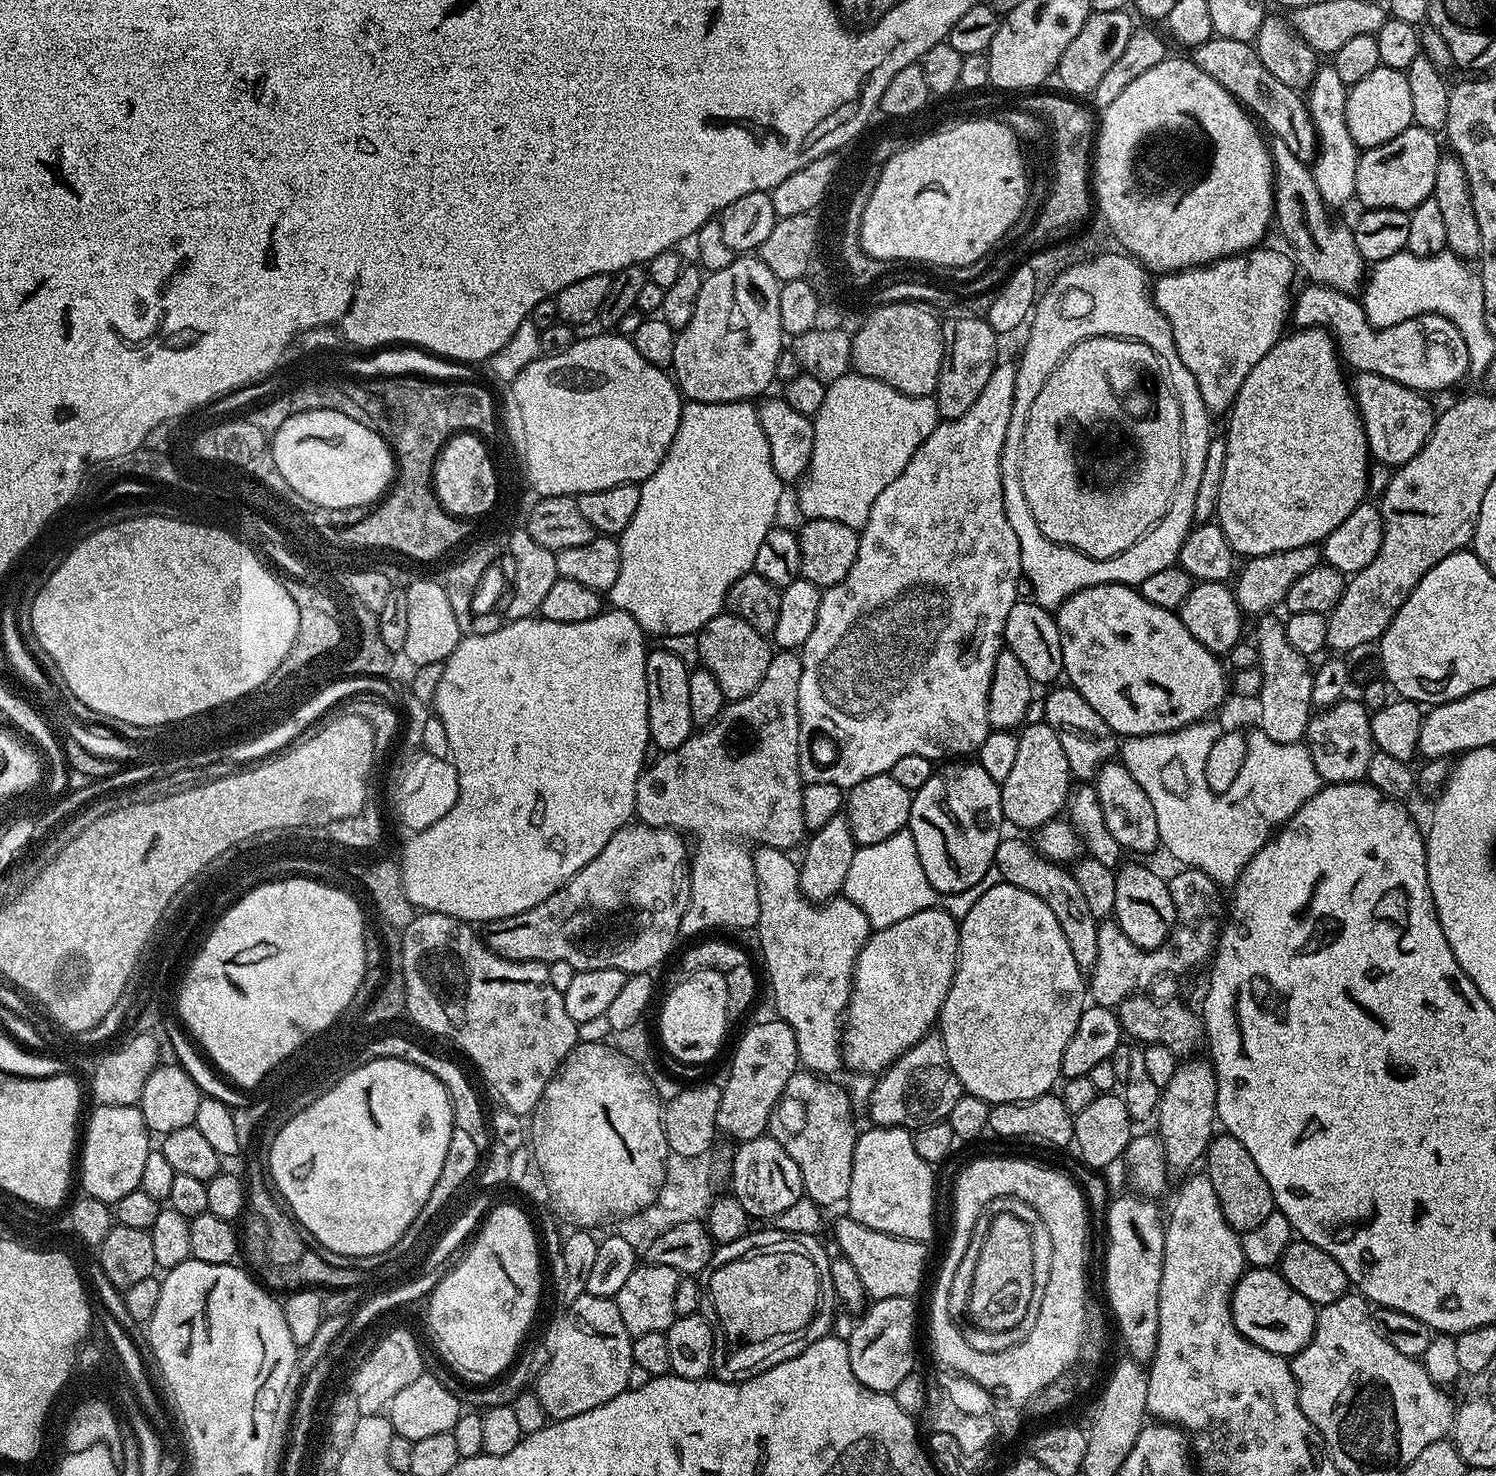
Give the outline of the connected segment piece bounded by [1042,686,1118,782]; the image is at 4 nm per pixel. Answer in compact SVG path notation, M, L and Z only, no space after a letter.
M1053 687L1049 691L1053 692L1045 699L1043 698L1042 720L1043 723L1050 726L1050 730L1054 730L1054 734L1058 734L1058 743L1065 751L1067 765L1070 766L1073 777L1079 781L1088 782L1095 777L1101 766L1109 763L1115 757L1118 742L1115 733L1109 730L1106 722L1102 721L1094 708L1078 694L1075 688L1060 687Z

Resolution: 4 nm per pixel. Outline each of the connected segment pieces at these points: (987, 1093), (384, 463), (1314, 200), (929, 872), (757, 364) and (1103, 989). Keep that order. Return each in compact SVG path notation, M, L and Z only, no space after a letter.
M1003 883L994 886L994 890L986 890L986 894L982 894L982 898L974 902L970 914L966 914L964 919L959 921L959 926L960 957L956 959L956 973L952 979L950 994L946 994L946 1002L940 1011L938 1031L946 1042L946 1058L958 1078L961 1089L969 1096L982 1098L989 1106L1033 1100L1039 1096L1049 1095L1061 1079L1062 1054L1066 1054L1066 1046L1070 1043L1070 1038L1074 1038L1074 1030L1078 1030L1078 1022L1086 1007L1086 976L1081 972L1078 962L1074 962L1070 942L1066 942L1062 926L1058 926L1058 918L1054 918L1050 906L1046 906L1042 898L1026 894L1026 890L1018 890L1018 886Z
M320 409L294 414L276 429L270 441L270 457L278 474L289 483L300 499L306 499L321 510L329 508L375 505L389 491L394 480L394 453L389 441L360 420L347 416L344 410Z
M1272 138L1267 145L1272 156L1272 183L1276 189L1274 224L1292 243L1290 252L1299 271L1303 275L1305 272L1313 284L1321 284L1338 292L1359 293L1366 279L1366 261L1354 242L1351 227L1347 223L1335 224L1328 217L1330 209L1312 178L1309 165L1299 160L1286 142Z
M948 762L941 768L944 768L941 772L940 769L933 771L930 782L914 793L907 831L914 838L914 846L918 850L922 870L926 870L926 878L930 878L930 886L941 894L951 894L970 890L970 886L978 883L986 870L993 867L1002 839L1000 827L1005 827L1006 821L1002 814L1000 785L986 774L986 770L982 770L979 762Z
M756 254L741 255L732 259L730 266L704 276L704 285L694 306L694 318L690 318L683 330L677 331L674 342L671 371L685 401L694 404L752 402L757 399L755 396L763 397L763 392L774 384L778 354L786 348L782 318L778 318L781 283Z
M1185 867L1180 880L1172 880L1170 887L1172 896L1176 900L1178 909L1178 923L1174 931L1168 937L1166 943L1160 948L1139 948L1122 934L1122 930L1115 922L1104 922L1098 930L1098 962L1094 962L1090 973L1090 1000L1093 1005L1101 1008L1119 1009L1120 1004L1127 996L1135 996L1148 990L1152 983L1160 976L1169 974L1181 974L1188 972L1195 964L1207 965L1211 961L1217 943L1220 939L1221 921L1216 921L1216 916L1223 917L1226 912L1226 900L1220 897L1221 885L1215 884L1210 877L1200 868Z

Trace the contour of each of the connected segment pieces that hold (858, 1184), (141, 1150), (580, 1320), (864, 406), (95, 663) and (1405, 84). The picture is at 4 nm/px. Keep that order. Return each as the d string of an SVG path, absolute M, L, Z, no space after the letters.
M869 1129L856 1137L847 1215L862 1222L862 1226L870 1226L870 1230L882 1230L882 1234L928 1242L932 1236L932 1199L936 1196L933 1165L918 1158L909 1129Z
M136 1106L93 1107L88 1129L82 1132L82 1155L78 1160L78 1184L87 1195L115 1205L118 1198L139 1188L142 1170L146 1166L146 1154L150 1151L150 1133Z
M587 1294L563 1309L565 1312L548 1328L548 1348L552 1353L534 1384L542 1410L552 1420L586 1414L602 1402L610 1402L628 1386L632 1369L632 1335L618 1314L615 1299Z
M852 370L848 375L831 381L826 387L826 398L817 410L814 426L814 450L806 475L799 481L796 500L803 514L810 520L833 520L854 529L861 529L870 518L870 506L874 498L906 470L906 462L914 458L914 450L930 438L938 423L938 409L932 396L907 396L886 382L878 382L869 376L861 376Z
M138 516L98 529L78 541L43 583L32 597L30 621L31 635L41 653L56 664L66 685L86 702L89 713L108 715L112 719L124 716L126 721L134 718L135 725L152 724L154 718L184 716L185 710L207 708L216 700L236 700L250 694L262 686L278 666L284 665L286 654L290 654L298 634L298 606L284 588L281 577L251 547L238 539L228 540L224 532L212 532L212 528L187 528L170 517Z
M1378 67L1370 70L1362 82L1348 88L1346 98L1346 130L1354 138L1357 149L1373 148L1398 138L1402 130L1413 127L1410 103L1410 82L1407 75L1398 68Z

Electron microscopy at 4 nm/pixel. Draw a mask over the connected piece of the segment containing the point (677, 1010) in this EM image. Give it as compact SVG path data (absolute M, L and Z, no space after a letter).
M718 970L687 973L668 992L660 1008L660 1040L676 1060L704 1064L720 1052L730 1021L726 1010L726 978Z

